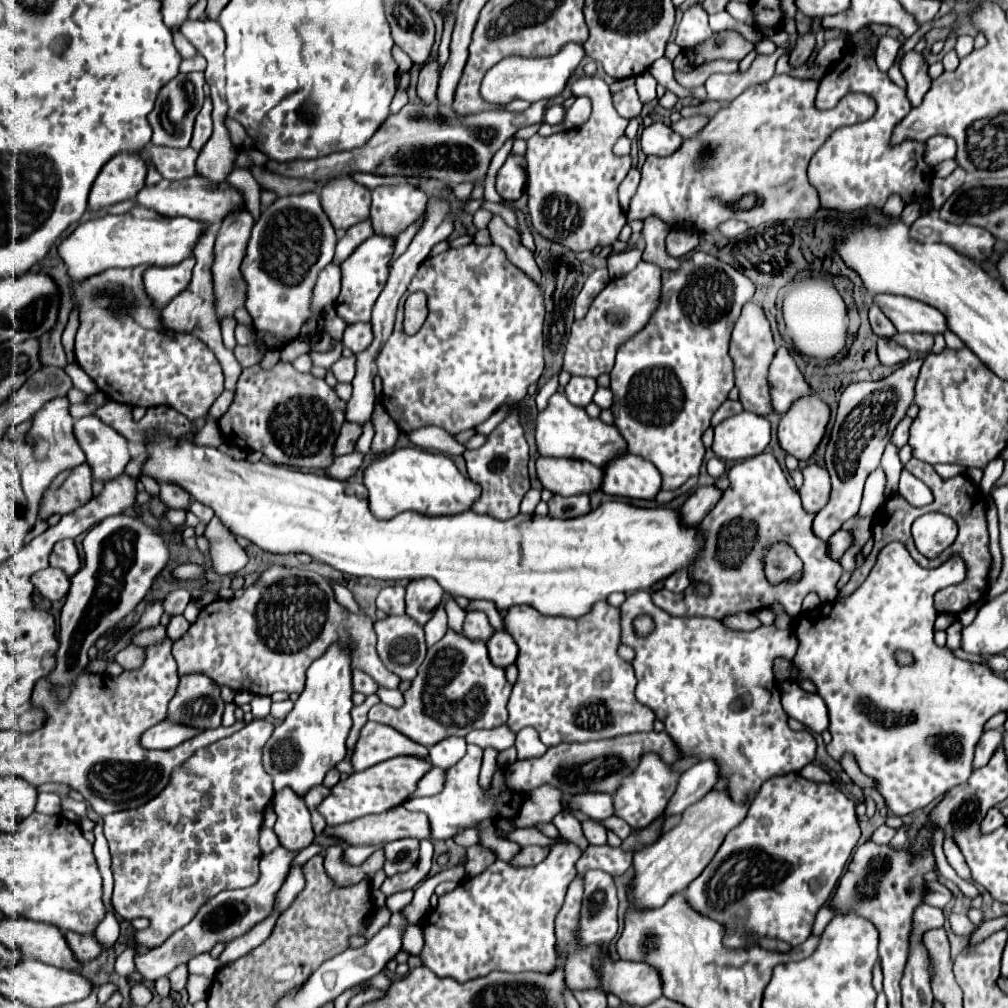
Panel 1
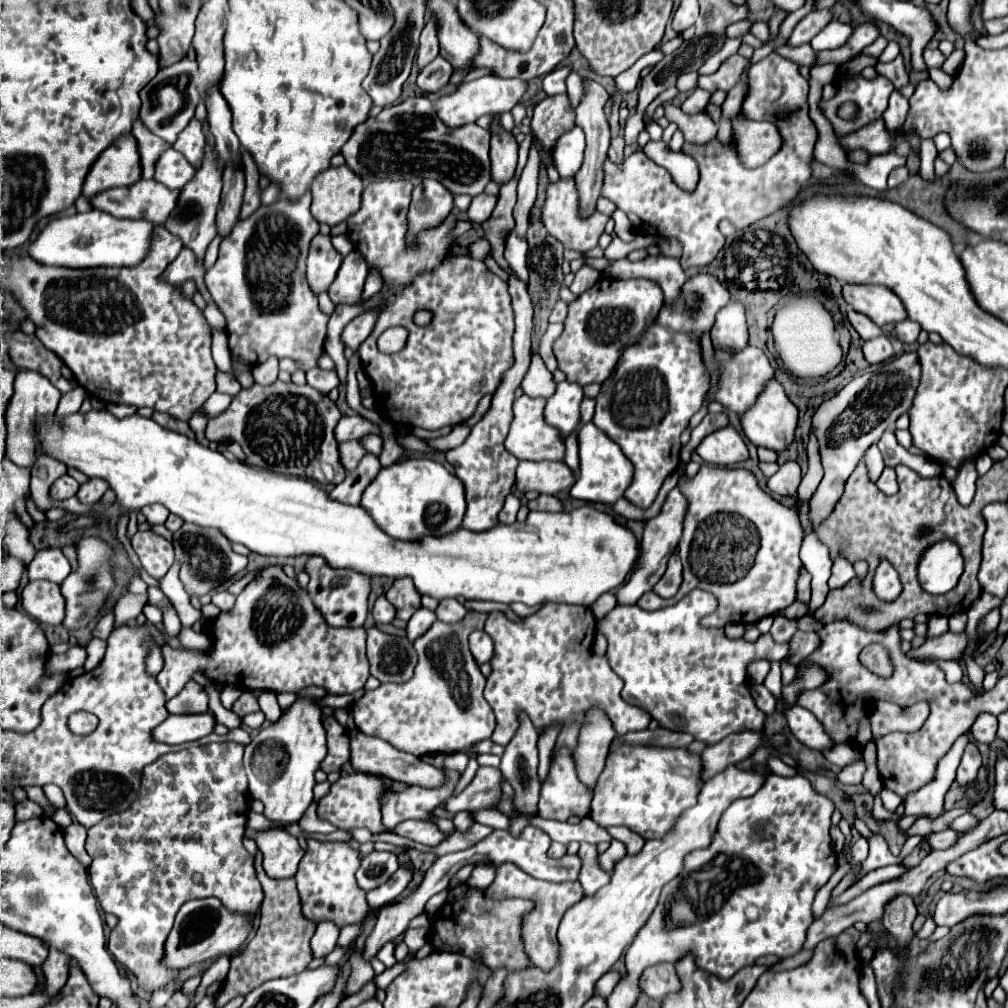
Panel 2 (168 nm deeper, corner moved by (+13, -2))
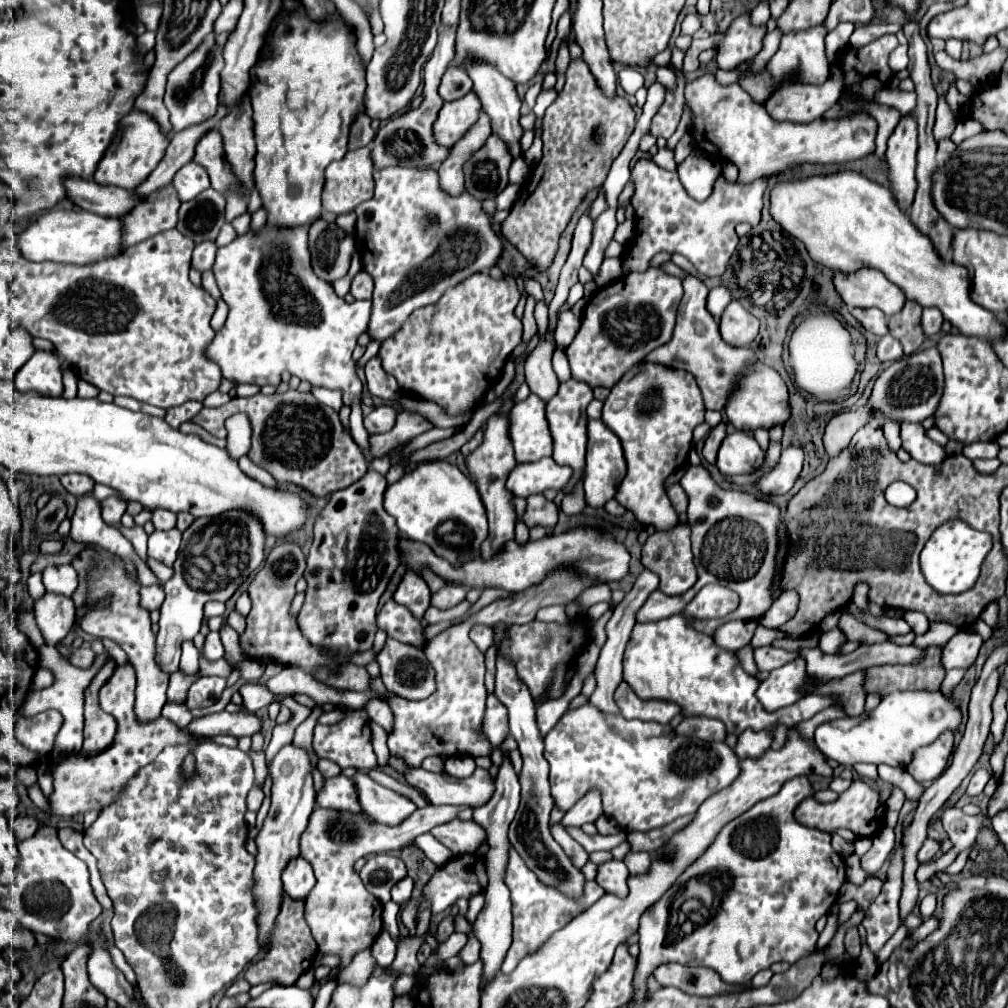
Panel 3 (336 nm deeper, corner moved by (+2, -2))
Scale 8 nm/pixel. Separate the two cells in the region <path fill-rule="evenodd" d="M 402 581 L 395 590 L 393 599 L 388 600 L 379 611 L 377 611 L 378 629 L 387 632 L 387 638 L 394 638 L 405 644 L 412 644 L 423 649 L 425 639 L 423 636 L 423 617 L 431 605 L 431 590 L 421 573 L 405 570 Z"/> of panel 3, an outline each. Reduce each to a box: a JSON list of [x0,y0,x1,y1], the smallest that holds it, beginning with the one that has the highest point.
[[393,570,431,622],[377,599,425,649]]

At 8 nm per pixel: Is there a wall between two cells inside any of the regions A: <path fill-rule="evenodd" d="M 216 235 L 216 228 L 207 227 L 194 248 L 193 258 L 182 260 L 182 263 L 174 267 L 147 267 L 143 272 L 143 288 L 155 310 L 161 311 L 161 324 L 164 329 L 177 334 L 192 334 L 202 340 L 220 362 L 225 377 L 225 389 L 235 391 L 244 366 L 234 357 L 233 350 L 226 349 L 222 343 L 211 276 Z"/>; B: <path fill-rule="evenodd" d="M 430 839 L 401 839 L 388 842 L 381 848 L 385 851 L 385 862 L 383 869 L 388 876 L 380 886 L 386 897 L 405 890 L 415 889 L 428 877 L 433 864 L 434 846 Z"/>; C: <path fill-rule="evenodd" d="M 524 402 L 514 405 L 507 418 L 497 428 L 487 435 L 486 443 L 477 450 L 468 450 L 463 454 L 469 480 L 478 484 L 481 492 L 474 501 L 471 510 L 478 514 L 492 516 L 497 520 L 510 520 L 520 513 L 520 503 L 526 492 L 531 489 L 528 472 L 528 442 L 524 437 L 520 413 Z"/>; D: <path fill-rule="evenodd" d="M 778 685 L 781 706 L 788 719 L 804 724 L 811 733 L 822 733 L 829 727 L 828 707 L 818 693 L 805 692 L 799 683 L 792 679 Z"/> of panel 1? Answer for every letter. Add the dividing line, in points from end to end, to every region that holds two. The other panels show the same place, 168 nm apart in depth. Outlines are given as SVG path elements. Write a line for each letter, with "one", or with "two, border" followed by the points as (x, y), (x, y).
A: two, border (193, 256), (194, 264), (189, 284), (160, 310)
B: two, border (419, 841), (416, 863), (412, 867), (388, 877)
C: one
D: one

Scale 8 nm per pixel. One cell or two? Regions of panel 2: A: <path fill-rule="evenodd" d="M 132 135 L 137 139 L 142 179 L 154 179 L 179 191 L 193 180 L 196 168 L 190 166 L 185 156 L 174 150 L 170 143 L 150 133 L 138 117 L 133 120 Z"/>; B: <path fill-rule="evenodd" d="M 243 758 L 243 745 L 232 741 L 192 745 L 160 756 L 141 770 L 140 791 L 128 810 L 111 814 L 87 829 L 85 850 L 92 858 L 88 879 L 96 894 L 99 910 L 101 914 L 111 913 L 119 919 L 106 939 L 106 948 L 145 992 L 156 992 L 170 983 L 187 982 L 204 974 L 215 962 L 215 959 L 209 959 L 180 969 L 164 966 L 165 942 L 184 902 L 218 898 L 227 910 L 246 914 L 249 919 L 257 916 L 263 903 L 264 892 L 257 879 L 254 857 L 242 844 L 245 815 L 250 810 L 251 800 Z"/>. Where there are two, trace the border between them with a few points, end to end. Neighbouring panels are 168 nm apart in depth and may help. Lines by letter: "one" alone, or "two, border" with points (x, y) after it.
A: two, border (171, 147), (157, 159), (153, 174), (154, 178)
B: one

